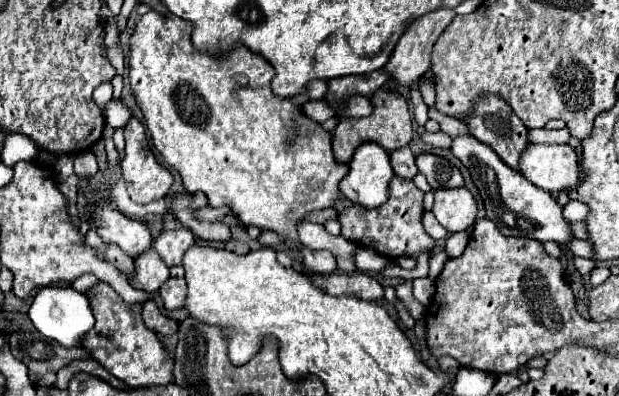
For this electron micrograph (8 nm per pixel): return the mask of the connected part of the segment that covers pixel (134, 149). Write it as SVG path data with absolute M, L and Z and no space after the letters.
M133 118L127 126L125 126L125 158L121 162L121 168L123 168L123 178L127 182L127 190L129 190L129 196L133 202L137 204L147 204L151 200L161 200L169 194L171 190L171 184L173 184L173 176L169 174L167 168L163 168L153 152L149 150L149 144L147 144L147 134L145 134L145 126Z

